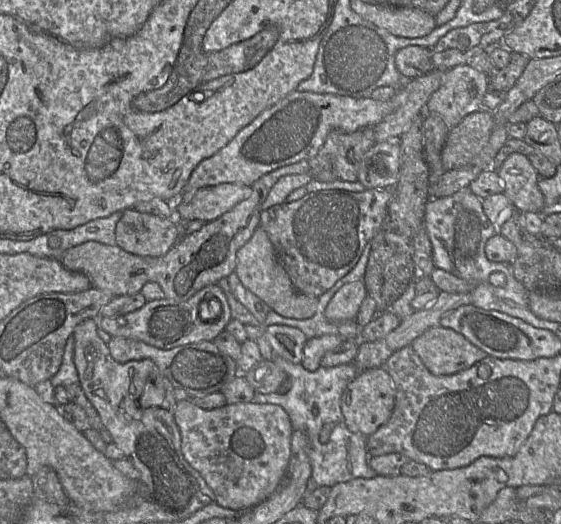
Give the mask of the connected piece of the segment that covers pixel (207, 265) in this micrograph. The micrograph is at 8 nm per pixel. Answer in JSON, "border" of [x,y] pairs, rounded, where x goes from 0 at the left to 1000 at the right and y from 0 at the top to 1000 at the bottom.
{"border":[[[538,305],[496,321],[465,336],[447,353],[449,363],[442,378],[424,387],[392,414],[367,424],[355,439],[324,448],[292,489],[248,489],[228,483],[209,468],[194,469],[173,460],[157,460],[118,477],[107,498],[119,515],[152,523],[159,531],[164,550],[193,555],[205,567],[246,559],[260,540],[278,538],[287,546],[296,569],[321,576],[333,574],[360,550],[371,544],[389,542],[392,532],[405,531],[419,517],[422,481],[444,460],[455,439],[463,431],[463,412],[469,403],[467,389],[474,382],[483,359],[504,336],[542,330],[551,330],[549,305]]]}

